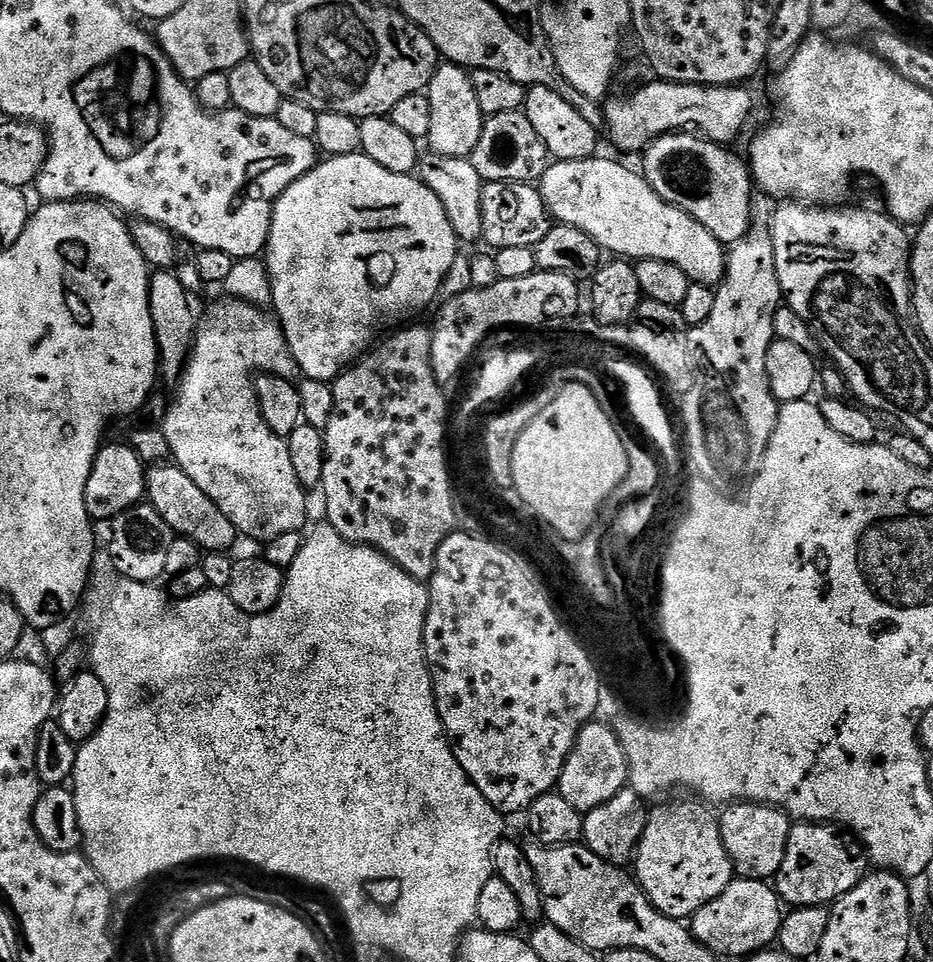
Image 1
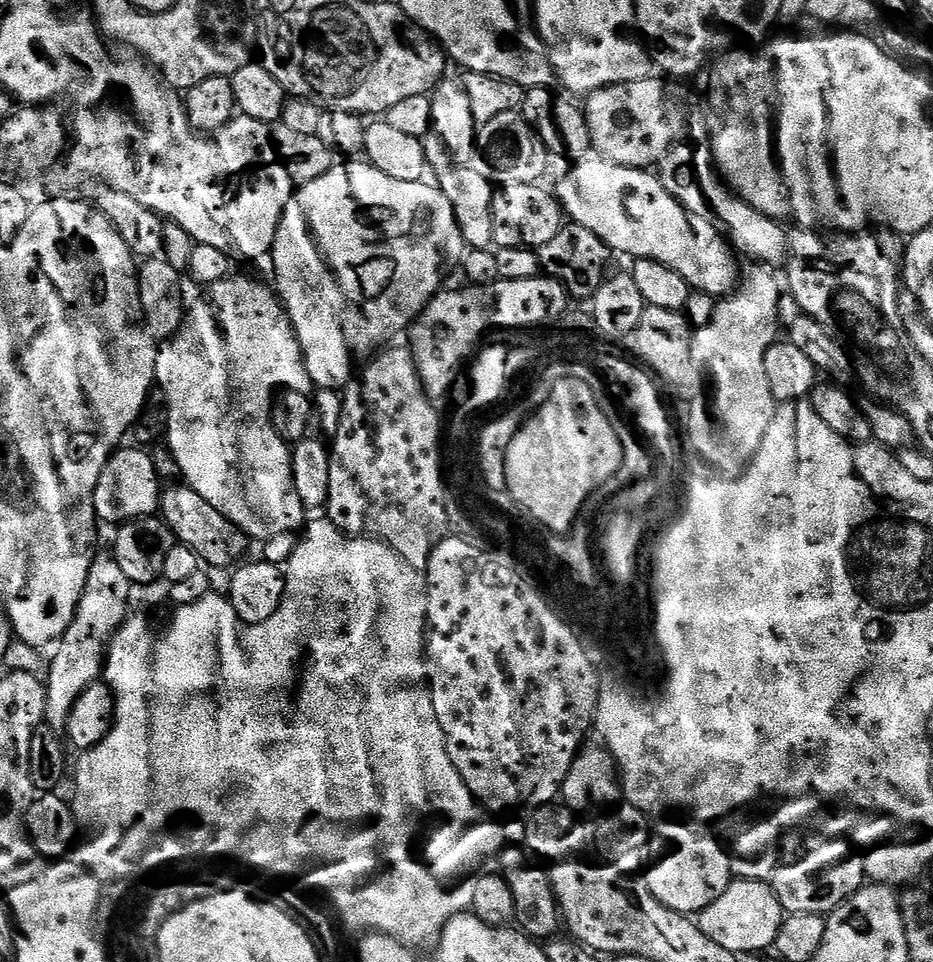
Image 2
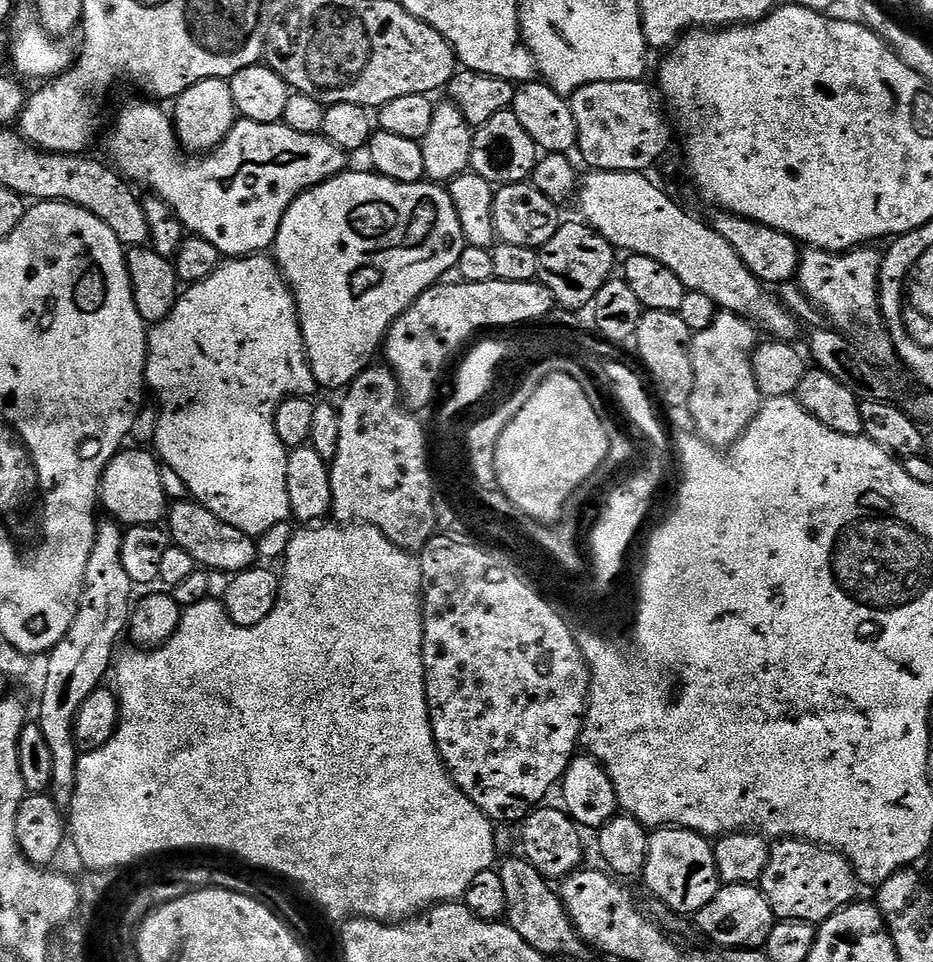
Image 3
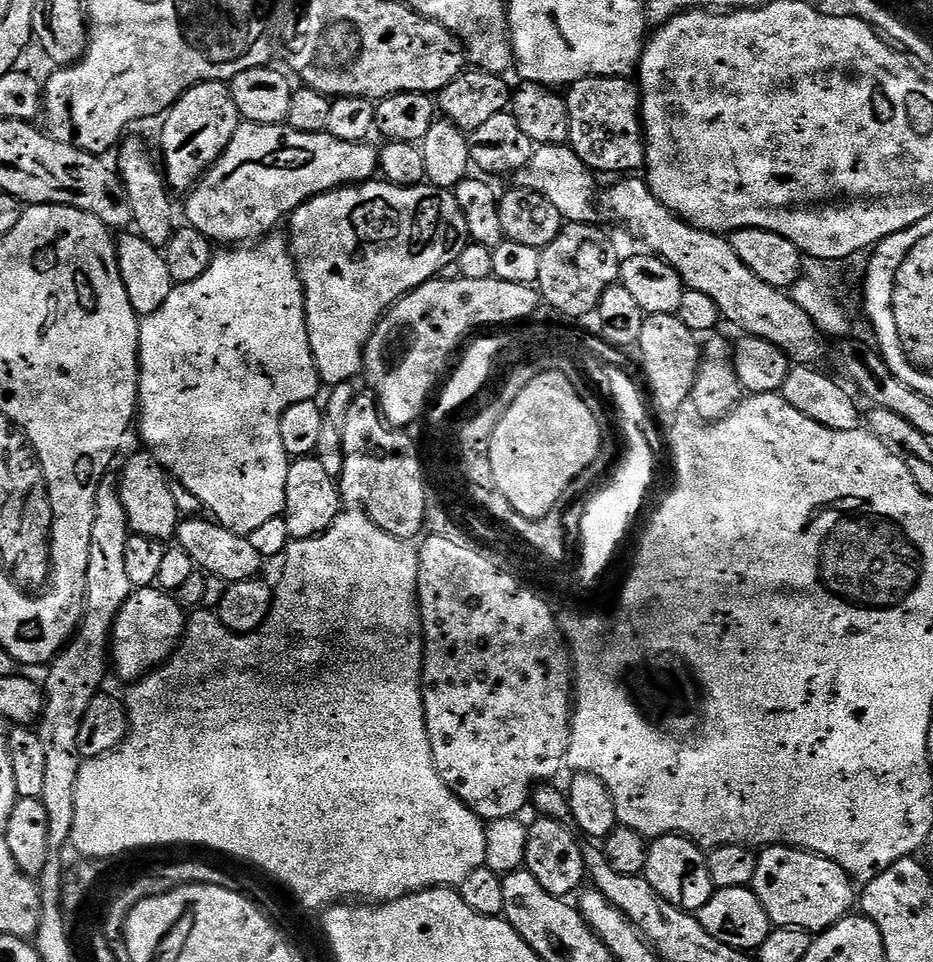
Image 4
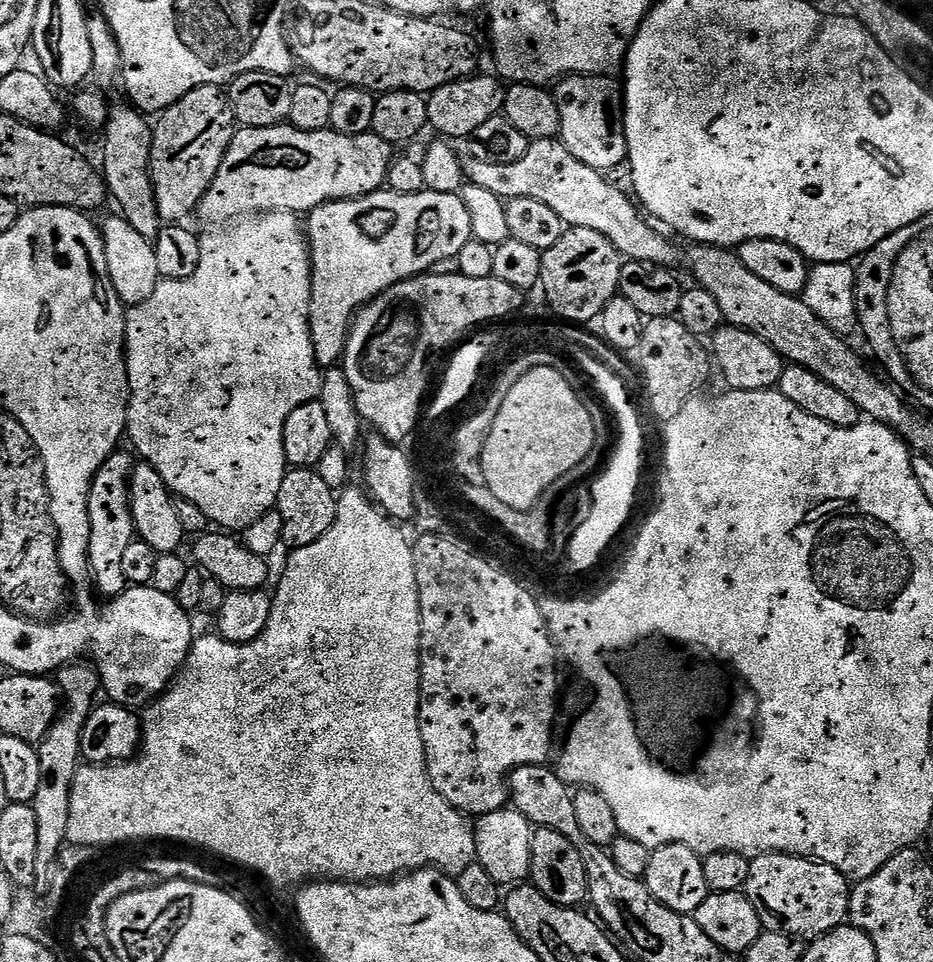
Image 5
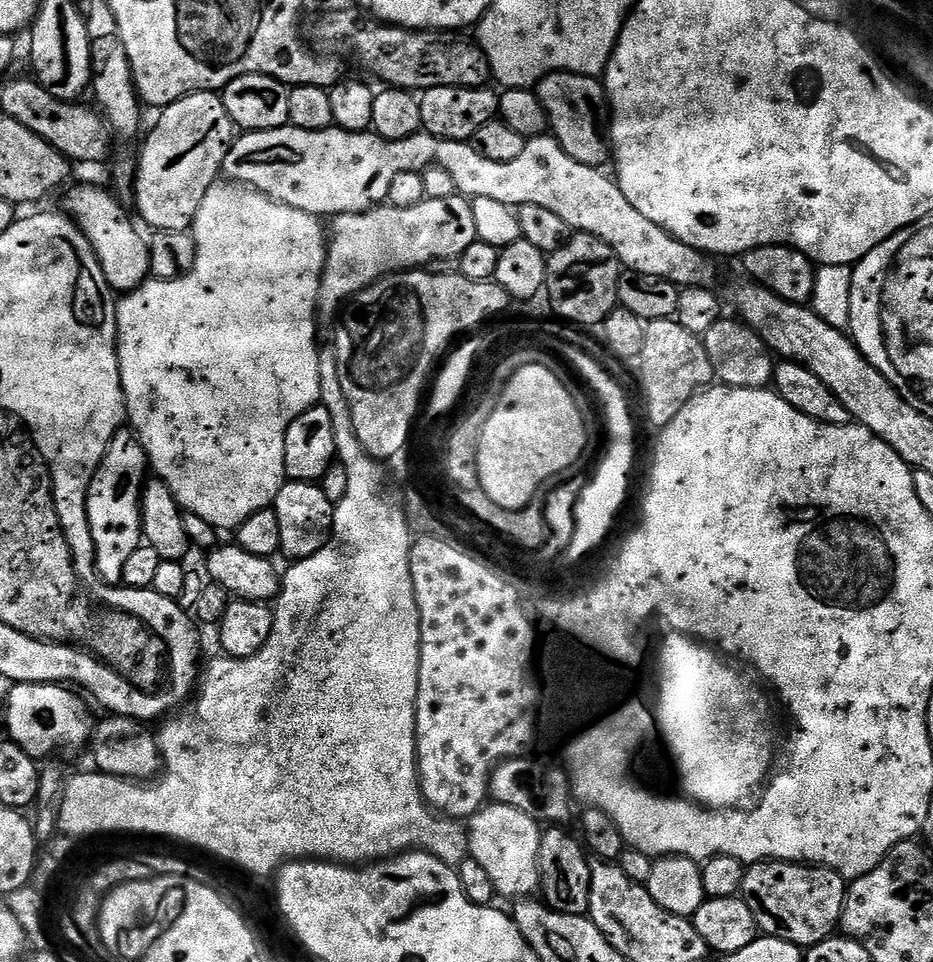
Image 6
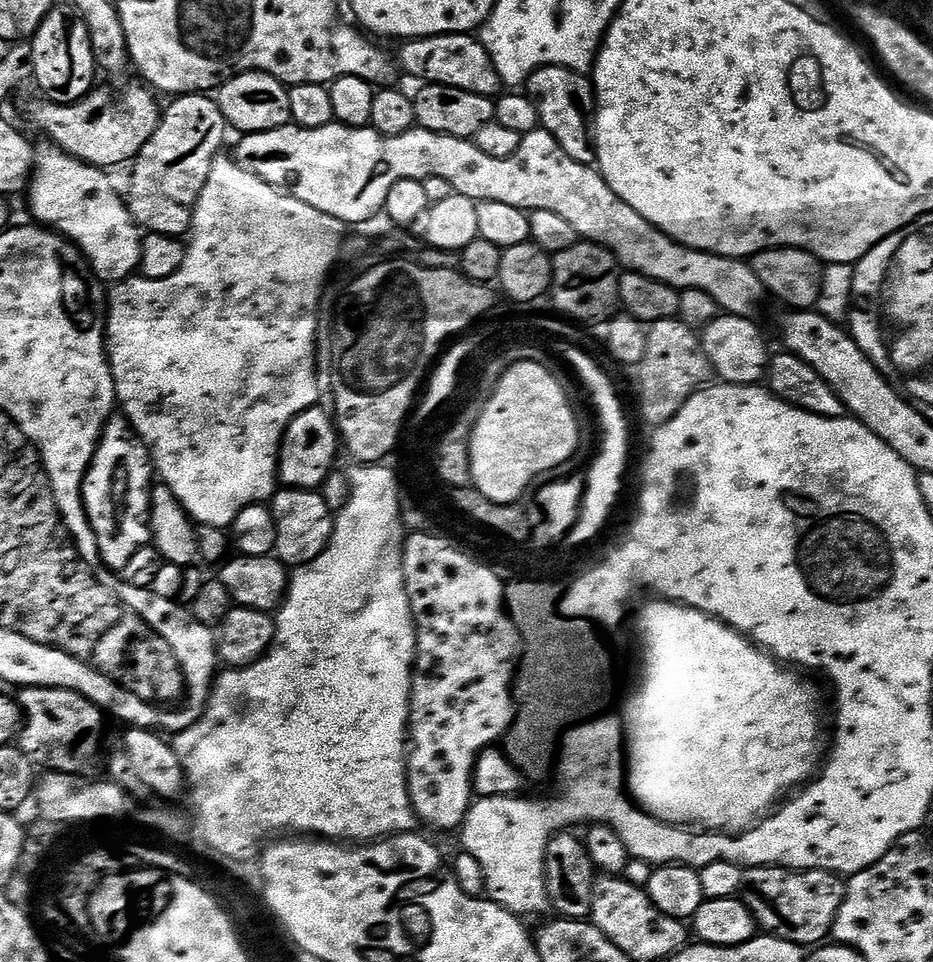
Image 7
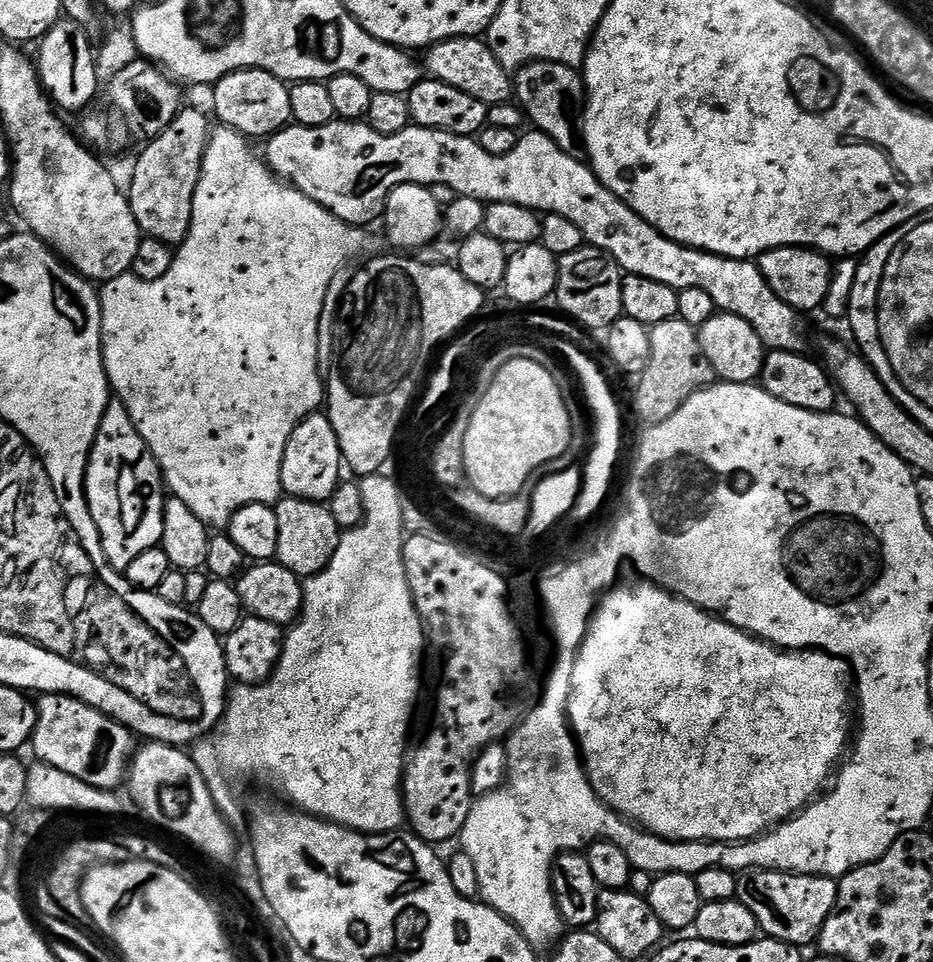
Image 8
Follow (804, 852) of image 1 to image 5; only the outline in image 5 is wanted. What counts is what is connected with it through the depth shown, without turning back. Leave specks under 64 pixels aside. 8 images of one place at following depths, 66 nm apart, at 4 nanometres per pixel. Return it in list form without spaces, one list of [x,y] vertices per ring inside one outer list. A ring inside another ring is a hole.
[[[761,852],[751,857],[751,861],[750,878],[746,878],[742,891],[767,931],[785,932],[797,938],[819,938],[827,936],[849,919],[850,881],[834,866],[823,864],[821,860],[809,860],[807,856],[792,856],[788,852]]]

